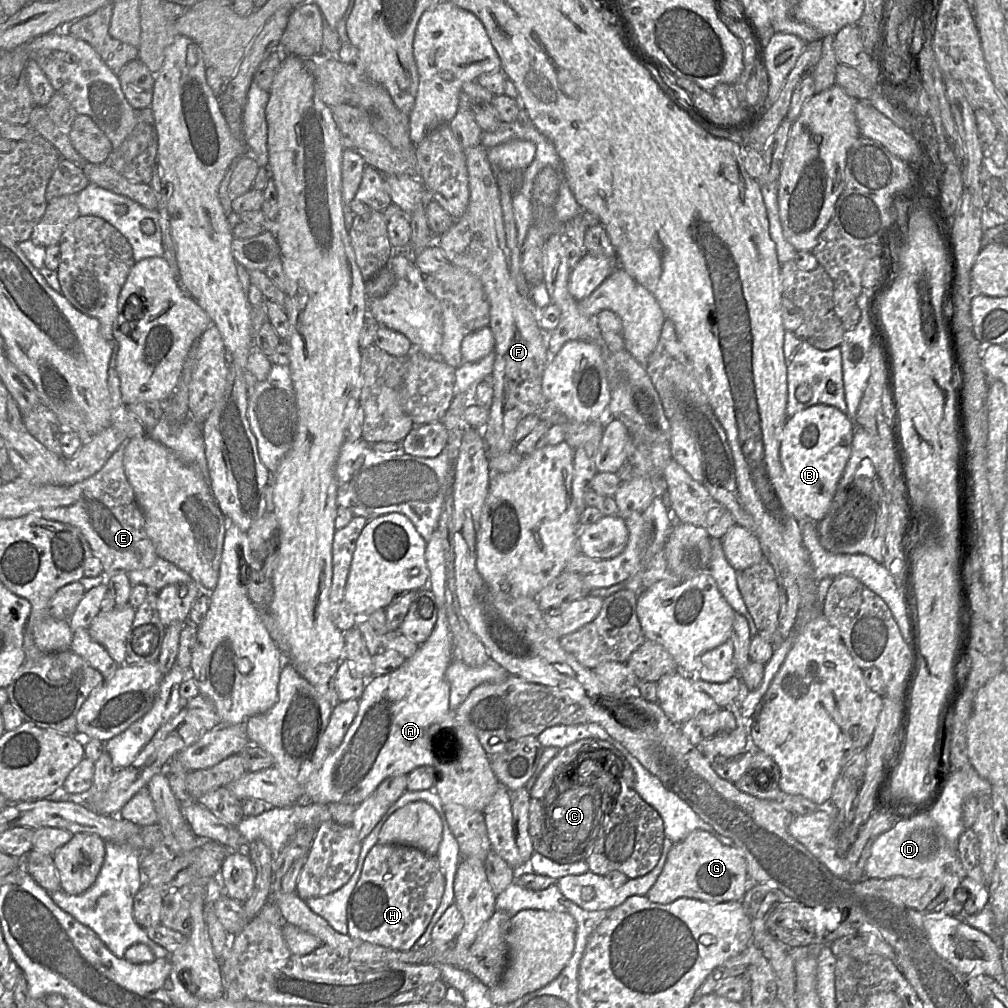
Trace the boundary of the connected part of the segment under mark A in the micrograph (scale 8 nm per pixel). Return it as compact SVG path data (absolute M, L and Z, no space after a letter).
M438 529L434 531L431 539L426 544L425 557L427 567L430 572L429 584L426 587L431 589L431 591L434 593L434 596L439 606L438 619L434 627L434 630L432 631L429 638L424 643L420 644L416 653L412 657L406 659L405 662L399 668L397 668L396 670L387 675L371 677L370 679L367 680L363 693L359 699L358 713L354 721L352 722L351 726L349 727L347 733L345 734L342 743L336 749L331 751L329 756L323 762L319 771L317 773L312 774L312 776L309 778L309 780L306 782L304 786L300 786L298 784L289 784L281 775L278 769L276 769L275 767L271 767L266 770L258 772L252 772L252 773L247 772L240 779L230 783L228 786L225 786L238 799L240 799L241 801L244 801L246 799L256 799L264 802L268 807L284 808L298 803L298 801L303 796L307 796L313 803L319 803L323 805L328 805L330 803L345 803L359 806L366 798L368 798L372 793L374 793L378 788L378 786L381 784L381 782L388 777L397 775L408 775L411 771L420 766L441 768L442 766L445 765L443 762L439 760L439 758L437 758L436 750L440 746L441 742L444 741L444 737L451 736L450 733L445 732L445 730L451 731L451 728L443 727L443 724L448 720L451 713L453 713L453 711L451 711L449 707L450 686L445 677L446 670L450 665L450 663L453 661L453 640L445 609L446 567L445 567L444 551L442 546L442 538Z

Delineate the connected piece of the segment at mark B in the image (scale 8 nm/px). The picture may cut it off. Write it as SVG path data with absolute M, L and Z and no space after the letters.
M818 404L788 418L781 434L780 460L799 515L819 522L828 513L852 450L857 424L833 406Z

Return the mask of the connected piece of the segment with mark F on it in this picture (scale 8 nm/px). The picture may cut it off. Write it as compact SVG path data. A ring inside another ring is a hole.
M482 144L465 149L464 154L469 180L469 203L463 216L436 242L449 263L466 269L480 280L489 302L488 327L493 333L495 360L492 372L493 398L488 420L482 430L487 459L513 449L515 428L528 415L535 415L540 421L551 425L559 425L564 433L564 441L575 450L595 435L603 435L602 418L586 422L573 420L543 394L541 381L548 364L548 351L542 330L532 313L535 307L518 293L509 271L496 172Z

